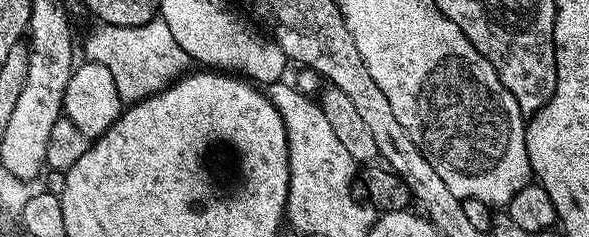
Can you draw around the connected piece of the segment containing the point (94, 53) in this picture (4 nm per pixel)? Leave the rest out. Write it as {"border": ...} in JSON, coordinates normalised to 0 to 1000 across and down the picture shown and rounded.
{"border":[[[272,76],[256,80],[243,110],[229,110],[228,118],[222,110],[202,110],[197,118],[192,101],[165,110],[165,122],[161,122],[160,135],[154,139],[153,152],[144,169],[143,249],[161,270],[173,270],[175,278],[182,278],[182,300],[188,308],[188,329],[195,338],[195,380],[209,430],[231,430],[234,422],[248,422],[251,405],[261,405],[261,397],[267,388],[273,388],[277,376],[287,367],[287,359],[292,354],[295,338],[306,338],[307,325],[316,316],[316,308],[319,308],[324,287],[321,232],[317,232],[314,215],[307,207],[304,177],[297,177],[297,143],[290,143],[290,110],[284,110],[284,93]]]}

